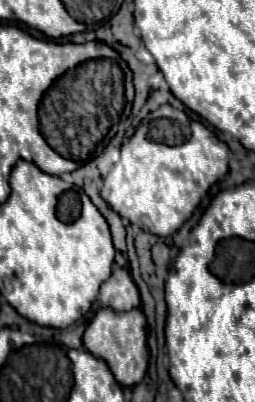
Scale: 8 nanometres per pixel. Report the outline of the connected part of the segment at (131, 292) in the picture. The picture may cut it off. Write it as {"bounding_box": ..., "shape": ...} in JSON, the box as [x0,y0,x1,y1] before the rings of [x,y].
{"bounding_box":[98,267,140,313],"shape":[[[114,267],[110,279],[100,287],[98,301],[102,307],[122,313],[140,307],[140,293],[130,273],[122,267]]]}

